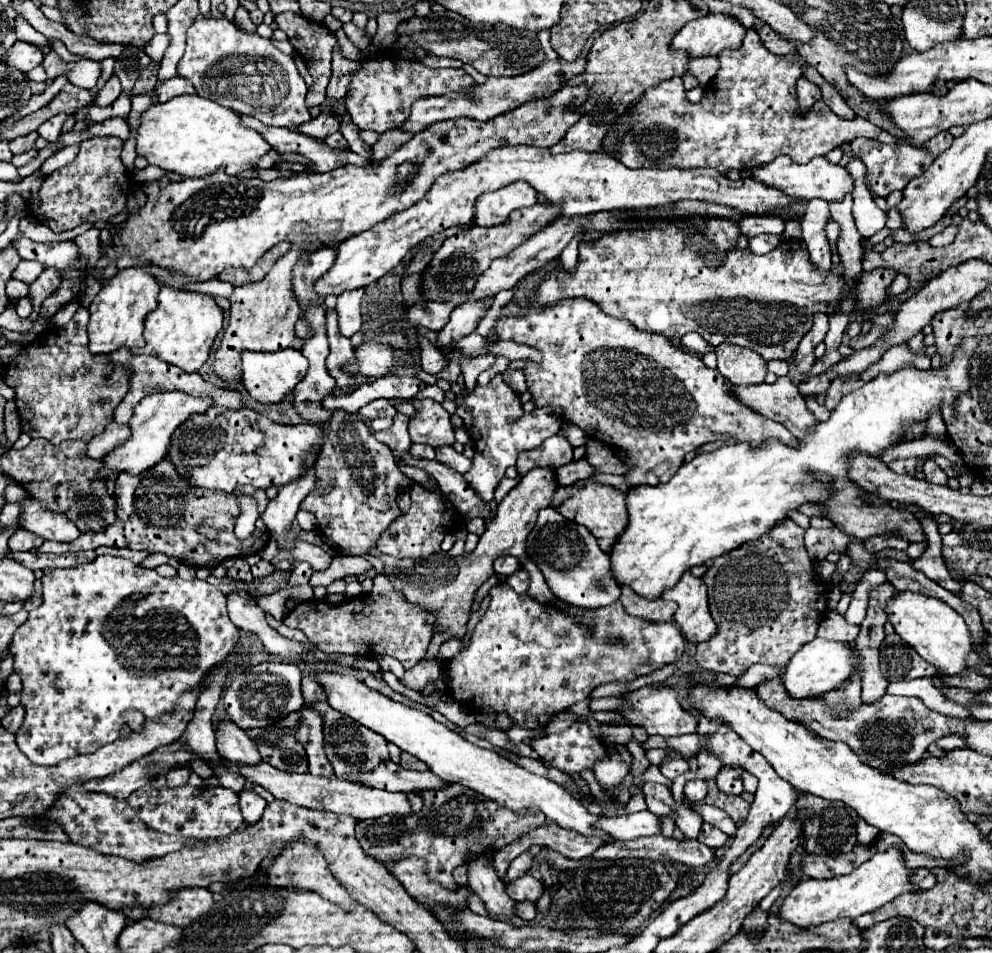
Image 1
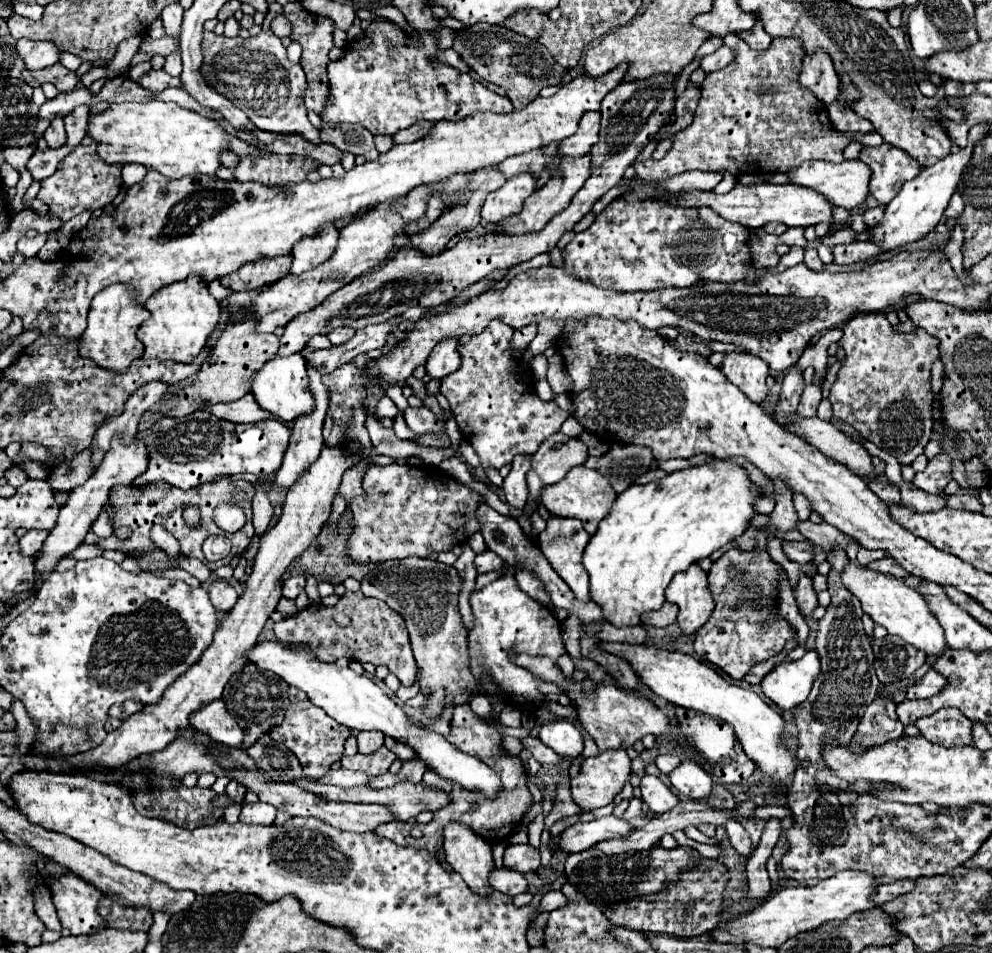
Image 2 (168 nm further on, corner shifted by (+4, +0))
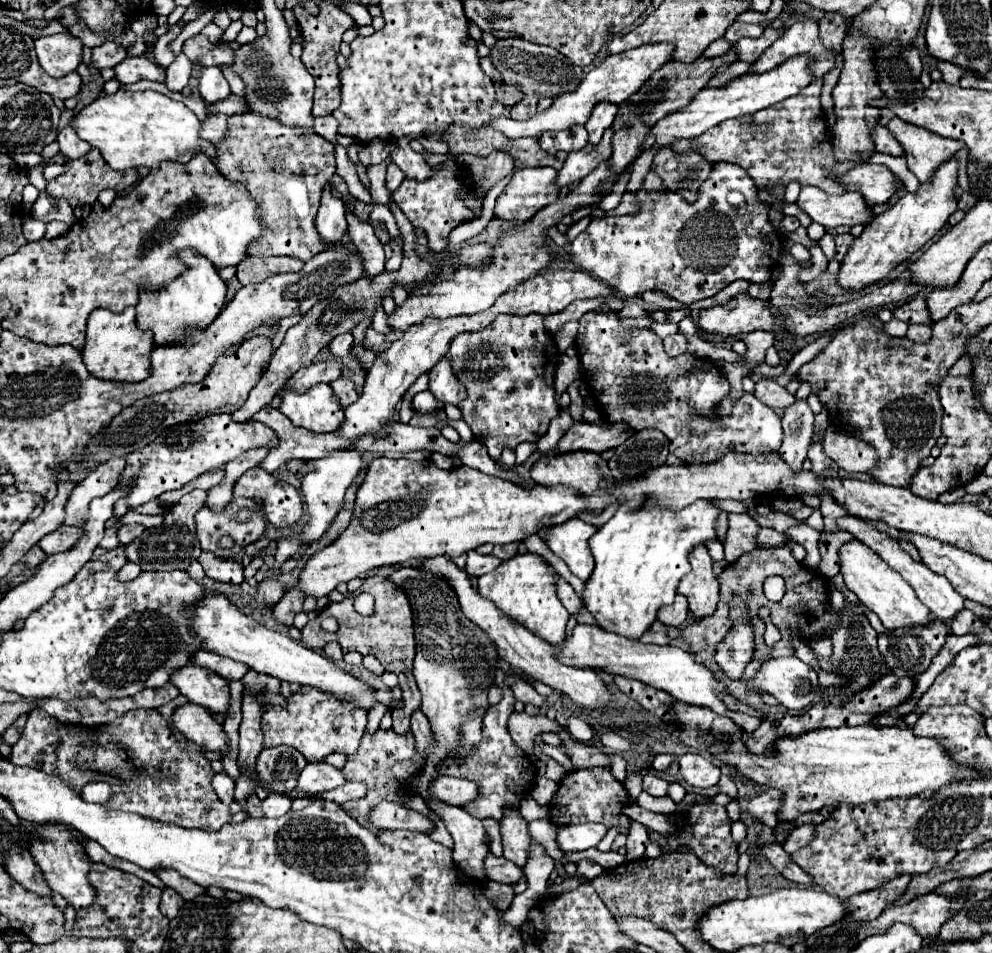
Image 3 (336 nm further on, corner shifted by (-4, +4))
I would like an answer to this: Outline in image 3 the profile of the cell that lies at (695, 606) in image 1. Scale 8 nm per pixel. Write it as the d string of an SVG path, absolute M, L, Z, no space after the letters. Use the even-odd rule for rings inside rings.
M696 547L690 553L692 571L678 583L678 593L688 599L690 611L696 619L704 619L716 611L718 579L712 571L712 559L706 547Z

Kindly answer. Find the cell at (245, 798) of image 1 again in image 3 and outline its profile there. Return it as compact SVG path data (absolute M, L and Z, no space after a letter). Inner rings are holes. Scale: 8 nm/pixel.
M270 793L262 801L262 811L264 811L264 817L282 817L284 813L290 811L290 805L292 805L292 799L290 797Z

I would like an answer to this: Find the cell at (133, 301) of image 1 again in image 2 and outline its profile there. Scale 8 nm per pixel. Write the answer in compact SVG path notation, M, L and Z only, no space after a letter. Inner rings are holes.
M114 285L102 289L92 299L88 327L78 341L78 353L84 359L94 361L102 369L124 373L132 365L132 361L140 359L144 353L144 345L136 339L136 329L144 319L148 319L148 311L142 305L134 303L134 295L128 285Z

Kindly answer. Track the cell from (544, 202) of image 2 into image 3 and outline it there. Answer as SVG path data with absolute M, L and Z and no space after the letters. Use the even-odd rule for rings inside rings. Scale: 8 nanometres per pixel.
M612 129L604 131L602 141L598 145L586 145L580 151L572 151L568 153L562 169L558 171L558 179L556 179L556 187L564 189L564 187L574 187L580 183L580 179L584 179L588 173L592 173L600 163L608 161L612 155L612 147L610 147L610 137L612 137Z

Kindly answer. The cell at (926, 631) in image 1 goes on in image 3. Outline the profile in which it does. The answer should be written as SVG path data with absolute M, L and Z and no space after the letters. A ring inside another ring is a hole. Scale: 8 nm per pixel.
M854 539L840 547L840 571L844 575L846 587L852 593L856 593L858 599L880 617L886 629L914 627L916 623L918 625L932 623L928 607L920 603L920 599L916 597L912 587L902 579L902 575L892 571L892 567L888 567L888 563L884 563L884 559L880 559L870 547L864 547L864 543Z

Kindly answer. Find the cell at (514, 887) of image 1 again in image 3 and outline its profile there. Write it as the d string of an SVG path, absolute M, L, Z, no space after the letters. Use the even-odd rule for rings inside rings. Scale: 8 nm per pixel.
M492 853L484 861L484 869L486 869L486 877L490 881L496 881L496 883L514 885L514 883L518 883L524 877L522 867L518 867L516 863L508 861L504 857L494 857Z

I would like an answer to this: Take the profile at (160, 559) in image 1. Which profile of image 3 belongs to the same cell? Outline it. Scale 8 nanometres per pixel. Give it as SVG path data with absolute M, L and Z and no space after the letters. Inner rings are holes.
M128 561L119 571L118 579L120 581L130 581L135 579L141 572L140 565Z

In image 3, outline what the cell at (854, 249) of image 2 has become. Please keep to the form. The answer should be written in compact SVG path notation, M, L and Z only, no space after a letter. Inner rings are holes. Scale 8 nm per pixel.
M844 233L844 235L838 235L836 237L836 259L838 261L842 261L844 259L844 255L846 255L846 251L850 249L850 243L852 243L852 235L850 233Z

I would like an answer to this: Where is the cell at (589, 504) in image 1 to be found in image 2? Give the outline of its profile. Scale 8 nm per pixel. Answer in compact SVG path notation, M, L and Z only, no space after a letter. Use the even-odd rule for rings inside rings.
M576 465L566 473L562 481L544 487L540 501L552 515L580 519L584 529L590 535L594 535L598 529L598 523L610 513L612 503L616 501L616 491L608 483L608 479L604 479L604 475L600 475L596 469L588 469L586 465Z

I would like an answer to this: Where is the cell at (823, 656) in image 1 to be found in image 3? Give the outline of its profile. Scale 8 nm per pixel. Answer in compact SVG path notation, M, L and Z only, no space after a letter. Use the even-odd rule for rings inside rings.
M798 657L766 661L748 685L756 691L772 693L786 709L792 711L812 705L820 687L816 671Z

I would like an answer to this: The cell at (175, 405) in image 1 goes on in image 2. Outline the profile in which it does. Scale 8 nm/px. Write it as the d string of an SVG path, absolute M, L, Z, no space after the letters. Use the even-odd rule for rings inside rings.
M114 437L112 439L112 449L104 455L104 461L98 467L98 471L82 487L76 487L76 491L70 493L66 505L60 509L58 523L50 531L48 539L44 541L44 545L40 549L42 551L40 559L36 559L36 579L32 583L24 583L24 587L18 589L18 591L26 591L26 593L30 591L30 595L36 593L38 591L38 579L46 581L54 573L56 565L66 555L70 555L78 545L84 543L86 533L90 531L92 523L98 519L98 515L102 513L102 509L108 505L112 487L116 487L116 485L130 485L138 475L142 475L146 471L146 467L148 467L148 449L144 447L144 443L140 443L138 439L134 439L132 445L122 445L122 441L118 437Z

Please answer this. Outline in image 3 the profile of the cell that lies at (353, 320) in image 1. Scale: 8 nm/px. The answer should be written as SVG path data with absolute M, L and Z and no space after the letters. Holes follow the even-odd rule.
M352 333L338 335L338 337L336 337L336 339L330 343L330 351L332 351L332 355L336 355L336 357L342 357L342 355L346 355L346 353L350 351L352 343L354 343L354 339L352 339Z

